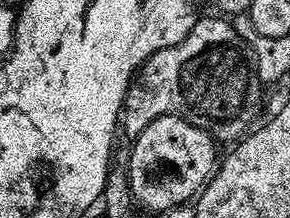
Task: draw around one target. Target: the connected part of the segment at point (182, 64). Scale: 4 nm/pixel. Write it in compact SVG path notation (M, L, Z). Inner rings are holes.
M211 16L208 20L196 19L193 30L181 38L173 46L165 46L165 50L157 50L138 72L134 73L131 84L127 88L127 96L123 100L121 113L121 132L134 138L153 122L162 116L180 116L189 121L193 126L204 128L211 133L216 141L240 139L256 123L255 111L259 108L259 87L261 81L255 70L255 56L249 46L239 37L237 30L226 19L218 20Z

